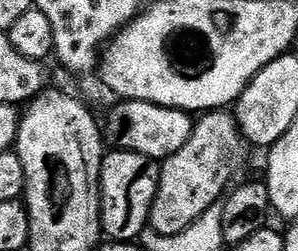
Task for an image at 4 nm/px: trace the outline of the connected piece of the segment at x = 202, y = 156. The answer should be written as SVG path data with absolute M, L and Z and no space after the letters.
M213 110L203 113L193 123L186 146L182 146L178 154L166 158L160 164L158 190L148 215L150 227L159 235L176 235L201 218L210 206L229 191L233 183L232 175L239 170L244 160L244 148L245 138L231 111Z

